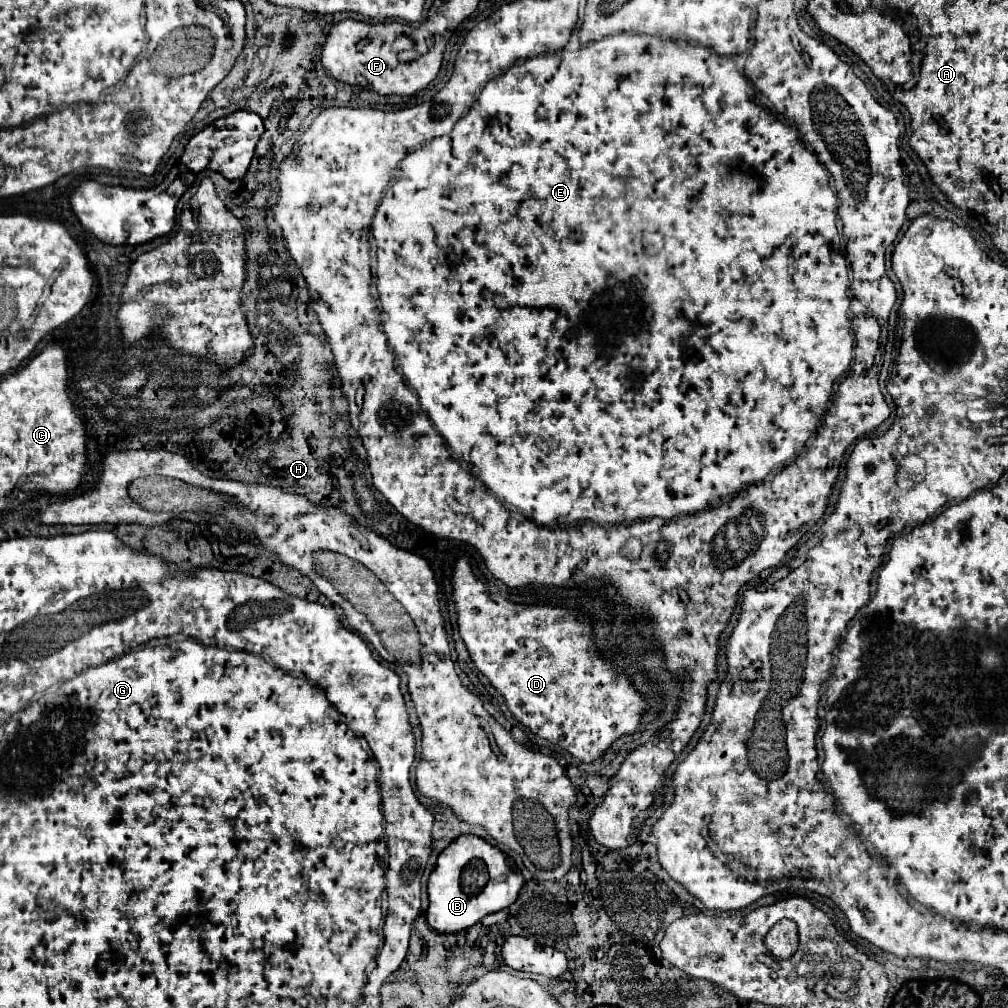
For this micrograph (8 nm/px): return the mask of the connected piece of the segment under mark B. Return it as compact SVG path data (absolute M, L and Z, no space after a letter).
M460 835L438 857L428 879L430 907L426 919L440 933L458 933L472 927L482 917L512 905L524 885L520 871L506 865L504 853L476 835Z

